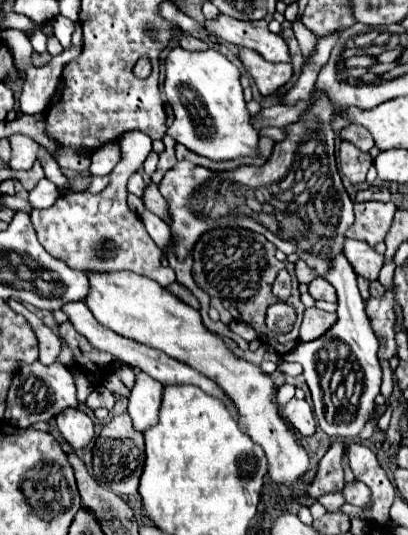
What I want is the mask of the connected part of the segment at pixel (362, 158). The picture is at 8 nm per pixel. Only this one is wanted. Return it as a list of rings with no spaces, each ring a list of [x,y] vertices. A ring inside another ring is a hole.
[[[352,143],[340,145],[340,169],[352,183],[364,183],[370,165],[372,157],[368,153],[362,153]]]

